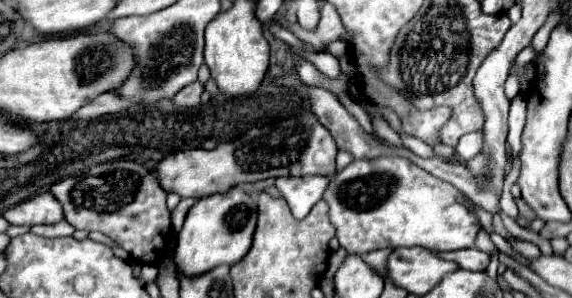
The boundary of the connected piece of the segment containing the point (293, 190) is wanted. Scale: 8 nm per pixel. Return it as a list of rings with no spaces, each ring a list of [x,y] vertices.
[[[325,175],[279,177],[275,181],[275,187],[287,199],[295,219],[303,219],[305,215],[309,215],[311,207],[323,197],[327,185],[329,185],[329,177]]]

